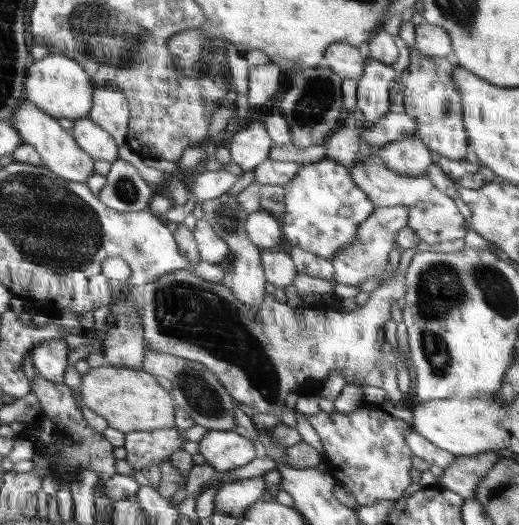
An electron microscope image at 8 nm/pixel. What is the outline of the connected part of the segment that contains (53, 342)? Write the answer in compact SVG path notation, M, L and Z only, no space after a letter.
M51 339L41 342L30 353L37 375L55 383L61 383L68 368L67 357L70 349L65 340Z

